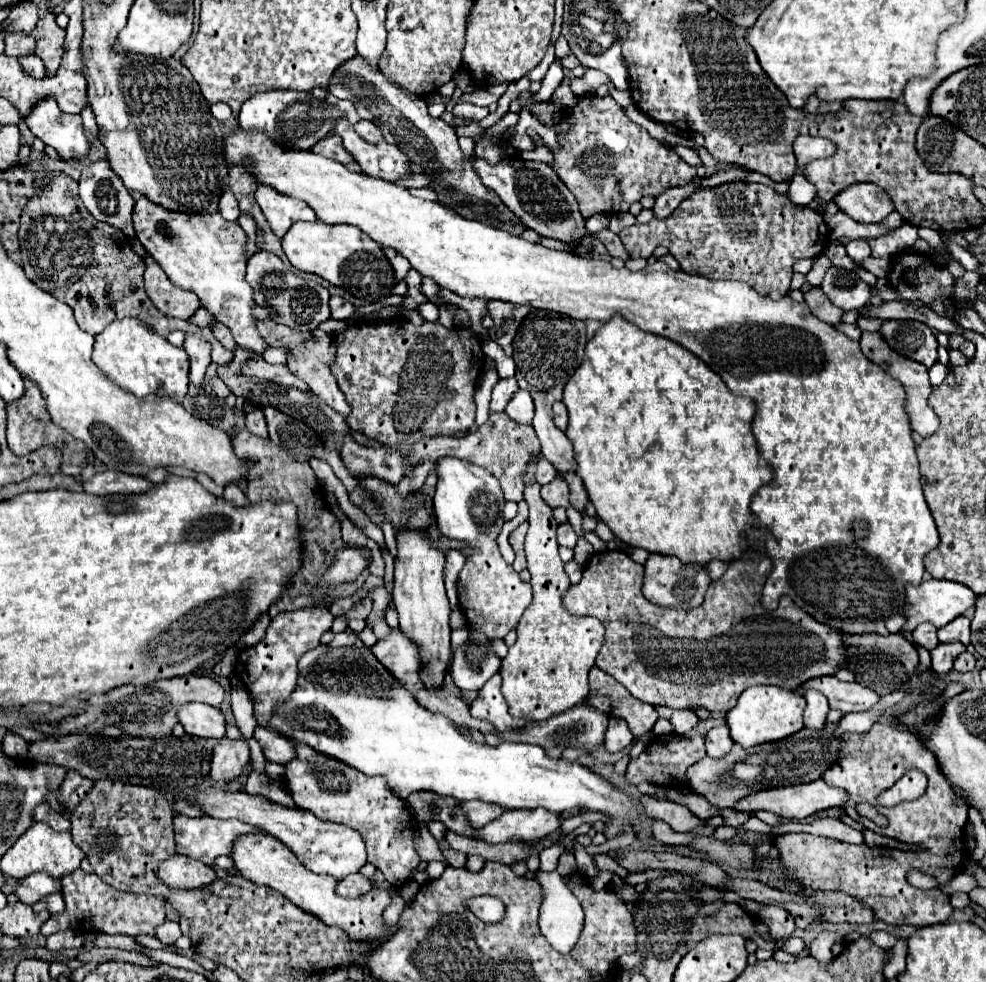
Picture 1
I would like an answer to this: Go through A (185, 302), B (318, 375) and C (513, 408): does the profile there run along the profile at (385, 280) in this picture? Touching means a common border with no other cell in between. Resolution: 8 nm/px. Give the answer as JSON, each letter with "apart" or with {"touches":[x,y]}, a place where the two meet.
{"A":"apart","B":"apart","C":"apart"}

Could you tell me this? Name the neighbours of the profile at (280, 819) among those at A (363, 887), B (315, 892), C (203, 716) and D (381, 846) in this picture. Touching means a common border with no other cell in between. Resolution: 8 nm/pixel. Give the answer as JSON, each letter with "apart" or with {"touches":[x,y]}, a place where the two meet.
{"A":{"touches":[348,875]},"B":{"touches":[298,858]},"C":"apart","D":{"touches":[339,823]}}

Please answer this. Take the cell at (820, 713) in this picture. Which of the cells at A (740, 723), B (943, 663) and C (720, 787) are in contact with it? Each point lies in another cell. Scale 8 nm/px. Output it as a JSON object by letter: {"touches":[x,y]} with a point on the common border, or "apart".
{"A":{"touches":[804,710]},"B":"apart","C":{"touches":[814,729]}}

